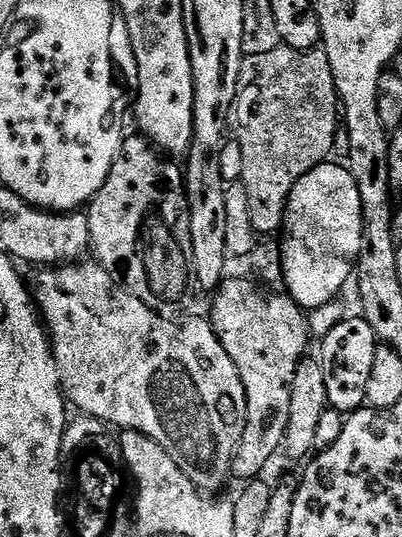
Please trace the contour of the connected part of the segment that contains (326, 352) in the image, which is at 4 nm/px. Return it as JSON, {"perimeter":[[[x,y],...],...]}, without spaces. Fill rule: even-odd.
{"perimeter":[[[355,315],[348,321],[339,321],[327,333],[323,341],[321,364],[325,371],[325,395],[327,404],[342,415],[350,415],[367,405],[369,375],[373,372],[373,358],[380,347],[373,327],[361,315]]]}

